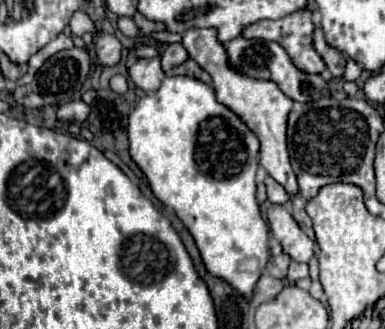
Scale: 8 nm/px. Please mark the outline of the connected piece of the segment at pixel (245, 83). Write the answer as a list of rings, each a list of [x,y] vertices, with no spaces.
[[[215,28],[187,30],[183,36],[183,46],[187,48],[189,56],[211,74],[217,100],[227,108],[231,108],[261,140],[261,166],[269,172],[271,178],[275,178],[281,186],[285,186],[289,194],[295,194],[299,186],[291,170],[287,142],[285,142],[287,116],[293,108],[293,100],[285,96],[277,84],[271,84],[271,80],[251,80],[251,76],[243,76],[243,72],[235,72],[235,68],[227,64],[227,50],[219,42]]]

